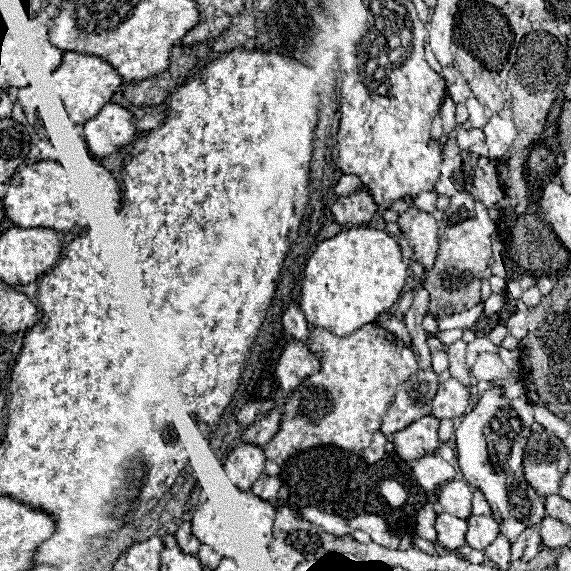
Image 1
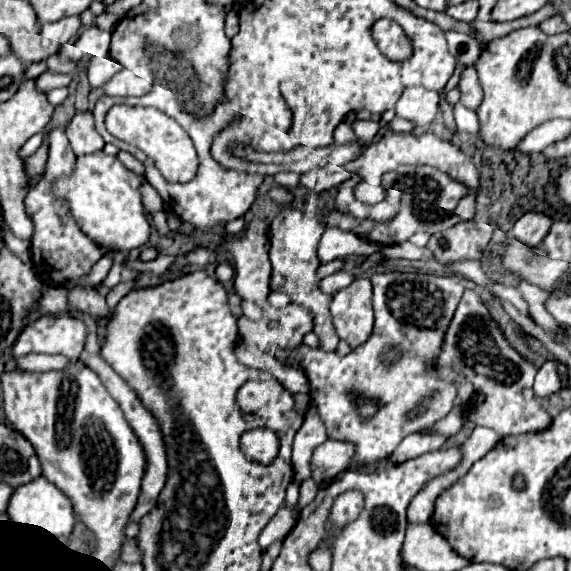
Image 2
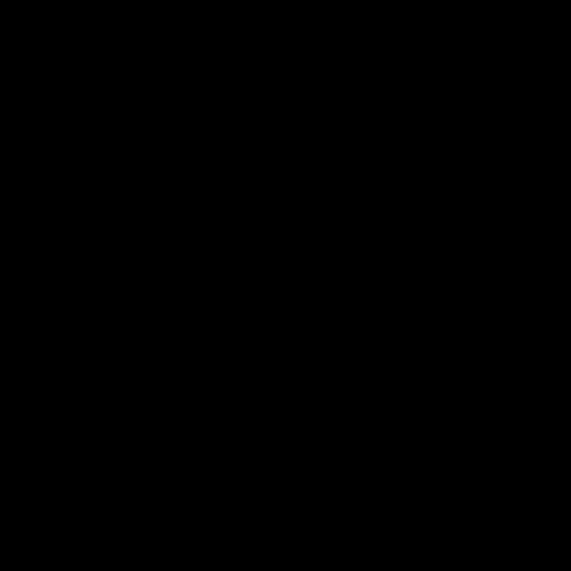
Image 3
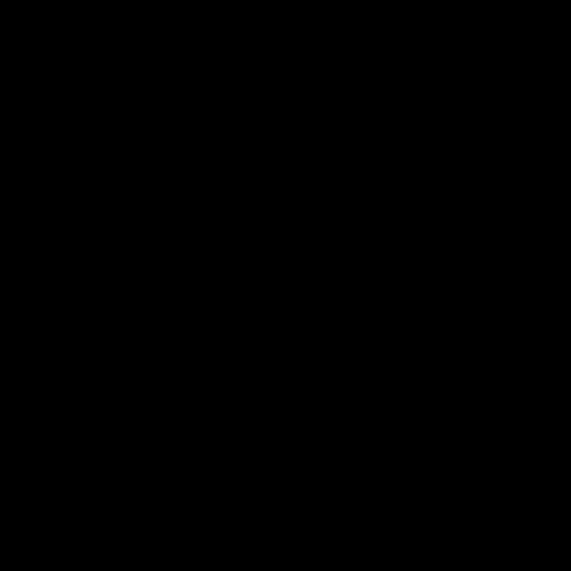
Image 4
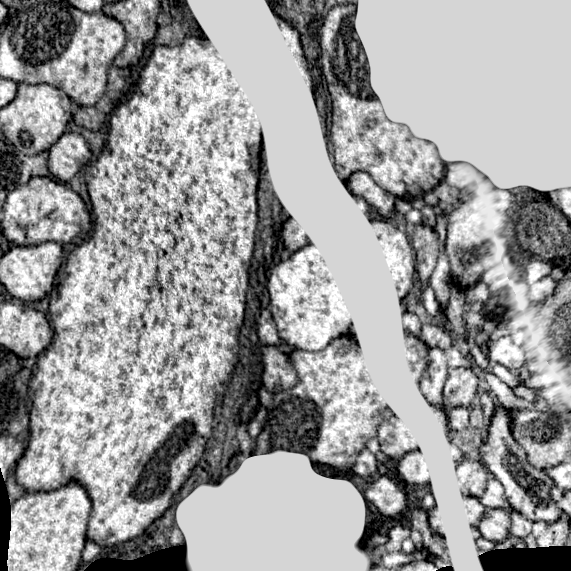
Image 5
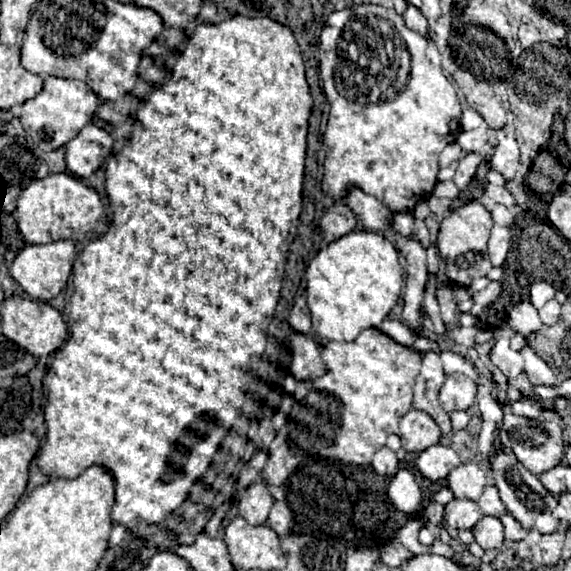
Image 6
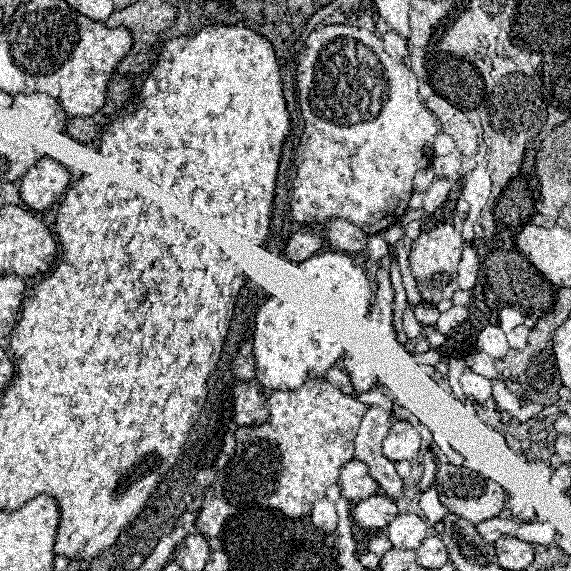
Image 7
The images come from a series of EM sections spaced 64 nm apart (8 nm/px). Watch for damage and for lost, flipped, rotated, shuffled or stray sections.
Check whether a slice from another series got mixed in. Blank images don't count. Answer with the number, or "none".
2

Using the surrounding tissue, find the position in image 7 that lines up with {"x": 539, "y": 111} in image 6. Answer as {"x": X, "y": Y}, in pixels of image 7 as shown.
{"x": 511, "y": 140}

